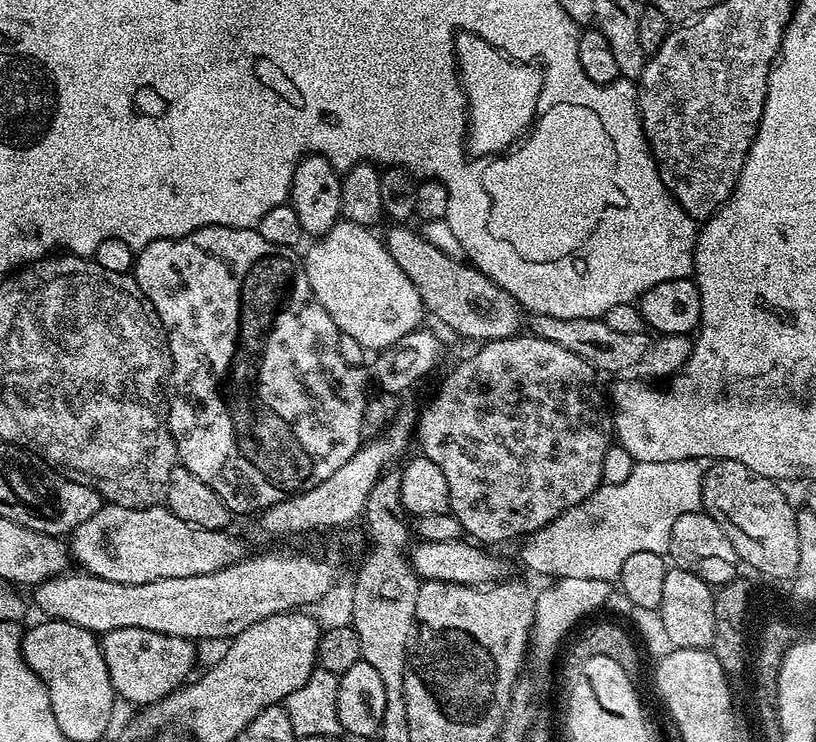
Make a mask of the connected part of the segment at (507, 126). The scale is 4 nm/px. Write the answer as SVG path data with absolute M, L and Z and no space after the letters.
M473 32L456 34L456 69L460 72L460 84L464 88L464 97L468 103L468 126L466 129L466 151L469 157L494 156L511 149L524 131L536 119L536 107L540 97L540 88L544 84L543 71L535 63L513 60L505 56L501 49L486 42Z

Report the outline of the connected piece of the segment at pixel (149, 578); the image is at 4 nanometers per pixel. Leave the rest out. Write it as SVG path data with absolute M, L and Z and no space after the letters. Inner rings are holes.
M105 503L98 514L94 514L94 518L82 522L82 526L70 534L70 556L75 563L77 560L84 567L81 569L87 575L106 578L110 582L141 584L158 582L158 578L194 578L198 574L214 574L214 570L222 570L245 559L243 542L230 533L228 530L206 530L190 522L182 522L182 518L178 518L178 514L174 514L167 506L123 508Z

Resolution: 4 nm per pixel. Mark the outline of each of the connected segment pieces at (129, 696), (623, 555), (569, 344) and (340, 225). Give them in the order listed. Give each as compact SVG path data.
M123 628L103 633L100 649L110 670L110 682L121 701L147 706L169 696L193 675L197 645L181 636L167 636L154 630Z
M690 459L675 462L637 461L625 482L601 483L594 494L587 496L578 506L564 511L546 527L526 536L521 543L520 558L528 569L544 576L552 576L548 578L591 578L611 583L619 579L622 565L631 555L638 554L639 551L649 551L659 556L669 553L674 522L684 513L701 509L703 469L699 461Z
M533 313L530 317L531 335L540 337L546 341L552 341L563 346L571 353L578 354L583 360L596 368L597 371L603 372L620 372L616 374L624 374L627 368L635 369L640 363L640 359L646 354L648 345L650 343L650 336L647 331L639 332L638 334L621 334L618 330L613 330L610 326L606 326L603 319L584 319L584 318L553 318L549 315L538 315Z
M343 218L337 220L336 224L324 236L313 239L308 253L303 253L304 269L306 278L314 290L320 305L324 307L331 327L337 333L345 332L358 342L361 349L376 348L383 350L390 347L398 338L406 338L406 334L416 331L421 327L425 319L426 309L414 282L406 278L402 266L394 262L394 258L388 253L387 243L375 236L375 231L366 226L358 226L354 222Z

